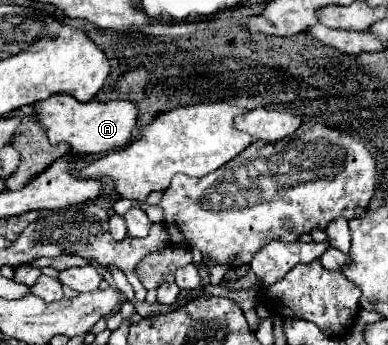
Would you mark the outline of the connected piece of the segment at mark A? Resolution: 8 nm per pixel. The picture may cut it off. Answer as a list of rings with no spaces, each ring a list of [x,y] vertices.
[[[54,95],[44,101],[36,101],[32,105],[36,109],[36,117],[40,125],[46,129],[46,135],[52,145],[66,141],[74,153],[78,155],[94,155],[106,151],[118,151],[130,143],[132,131],[138,117],[138,107],[126,101],[76,101],[70,95]]]

